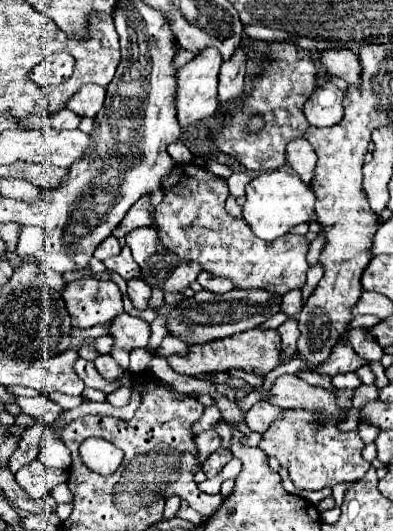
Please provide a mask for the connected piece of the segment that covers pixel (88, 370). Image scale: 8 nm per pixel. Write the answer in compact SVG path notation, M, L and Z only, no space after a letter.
M78 358L76 364L74 364L74 372L76 372L78 378L80 378L86 386L90 386L90 388L98 388L98 390L102 390L104 394L110 394L110 392L116 390L116 384L114 384L114 382L108 382L108 380L104 380L104 378L98 374L98 370L94 368L94 362L88 362L88 360L84 360L84 358Z

